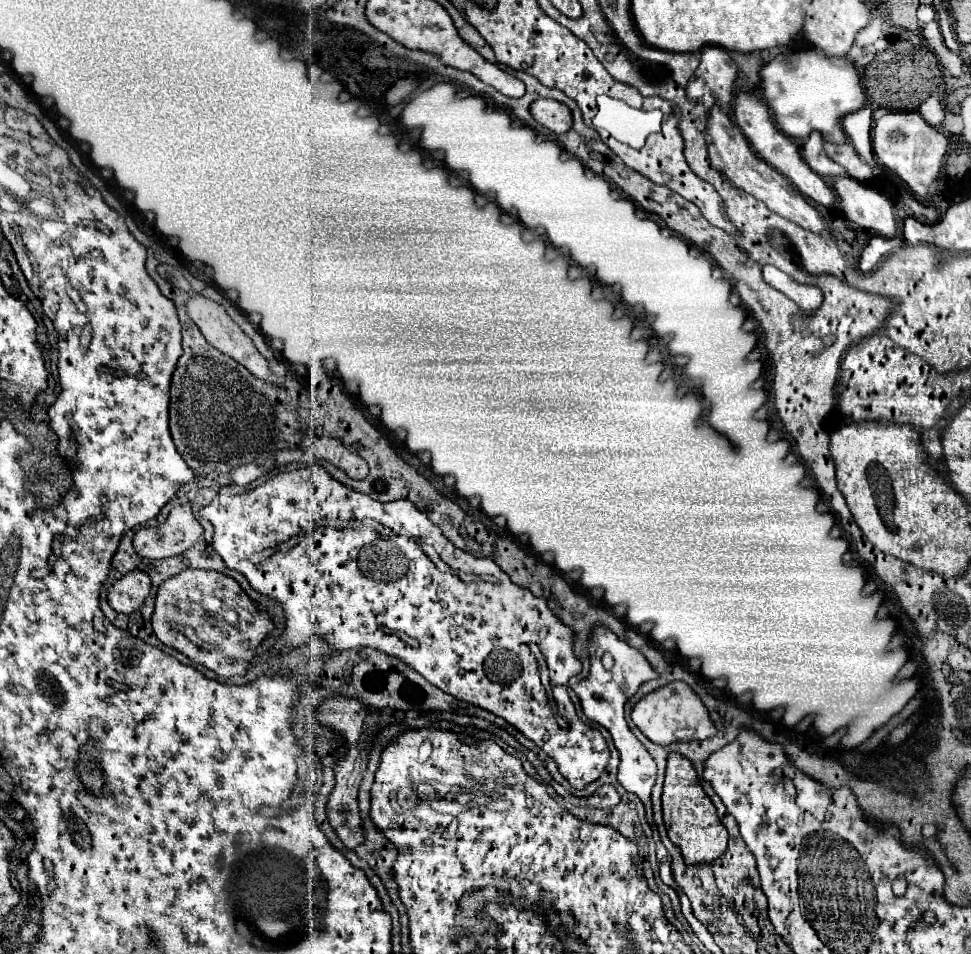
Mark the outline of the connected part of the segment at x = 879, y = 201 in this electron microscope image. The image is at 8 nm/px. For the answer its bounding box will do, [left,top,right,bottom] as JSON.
[834,176,896,238]

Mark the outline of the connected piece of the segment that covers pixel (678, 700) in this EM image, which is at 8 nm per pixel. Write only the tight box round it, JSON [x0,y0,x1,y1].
[630,680,716,744]

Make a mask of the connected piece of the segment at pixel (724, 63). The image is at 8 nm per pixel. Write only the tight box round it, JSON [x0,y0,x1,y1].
[688,48,738,108]

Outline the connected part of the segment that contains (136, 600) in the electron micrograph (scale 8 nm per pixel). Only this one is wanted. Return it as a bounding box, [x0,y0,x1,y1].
[108,572,150,614]

